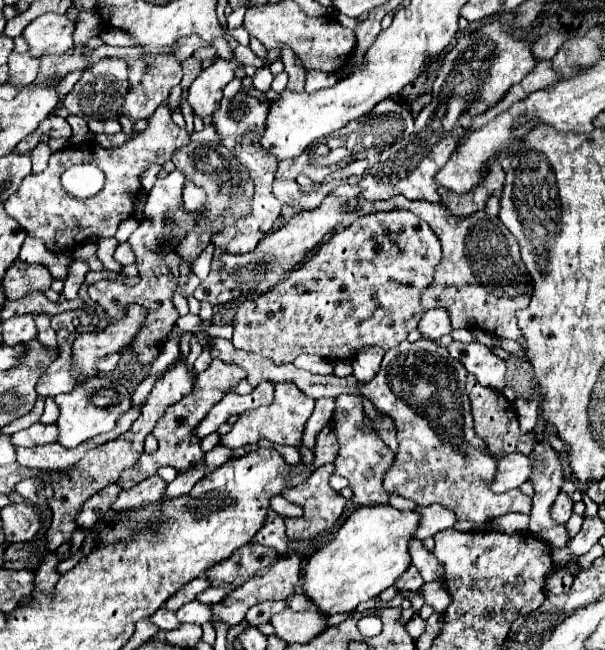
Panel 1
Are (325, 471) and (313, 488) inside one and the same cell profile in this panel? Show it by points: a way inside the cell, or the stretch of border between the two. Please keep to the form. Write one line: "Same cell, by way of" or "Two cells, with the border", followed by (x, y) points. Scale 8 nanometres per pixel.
Same cell, by way of (317, 478)

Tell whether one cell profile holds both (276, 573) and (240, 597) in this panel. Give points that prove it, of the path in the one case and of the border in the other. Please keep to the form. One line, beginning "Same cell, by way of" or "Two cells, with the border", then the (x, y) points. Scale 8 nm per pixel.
Same cell, by way of (257, 585)

